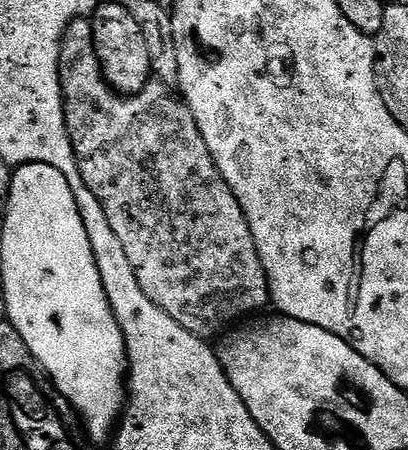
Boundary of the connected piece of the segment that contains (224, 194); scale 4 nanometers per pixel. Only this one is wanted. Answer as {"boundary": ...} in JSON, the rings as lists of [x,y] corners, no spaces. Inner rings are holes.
{"boundary":[[[89,18],[72,21],[64,29],[62,42],[58,44],[58,76],[62,86],[66,132],[72,141],[74,155],[78,159],[80,177],[84,177],[84,185],[88,185],[88,189],[92,189],[96,201],[100,201],[100,209],[104,209],[104,217],[108,221],[108,225],[112,225],[112,233],[116,233],[116,237],[124,249],[124,257],[128,257],[128,265],[132,265],[132,273],[136,273],[136,281],[140,285],[140,289],[144,289],[144,297],[148,297],[148,301],[160,305],[160,309],[164,309],[164,313],[168,313],[168,317],[172,317],[172,321],[180,321],[180,325],[184,325],[184,329],[188,329],[188,333],[199,335],[201,339],[207,341],[215,338],[214,331],[221,332],[223,329],[237,324],[241,320],[238,319],[241,315],[254,317],[265,312],[262,310],[271,306],[270,286],[266,280],[264,265],[258,256],[252,229],[244,217],[244,209],[240,209],[240,201],[236,201],[232,189],[228,189],[208,145],[204,145],[204,137],[196,125],[196,117],[192,117],[190,106],[179,98],[167,84],[157,81],[147,83],[144,90],[139,91],[136,95],[118,94],[104,77],[102,66],[96,57],[94,25]]]}

